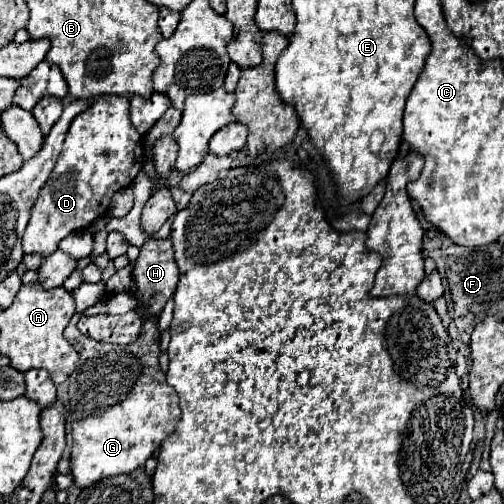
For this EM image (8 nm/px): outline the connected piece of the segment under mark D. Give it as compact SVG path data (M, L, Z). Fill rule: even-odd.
M100 96L94 104L90 104L84 112L80 112L66 134L62 152L56 160L56 166L48 178L48 182L40 188L40 194L32 206L30 222L22 236L24 254L40 254L50 256L58 250L58 242L72 232L88 228L96 218L104 216L110 210L110 202L114 192L132 184L136 174L142 170L144 152L142 152L142 136L134 130L128 120L128 98L126 96Z

